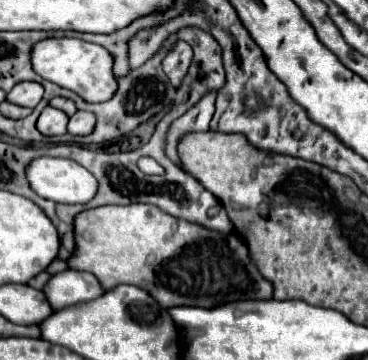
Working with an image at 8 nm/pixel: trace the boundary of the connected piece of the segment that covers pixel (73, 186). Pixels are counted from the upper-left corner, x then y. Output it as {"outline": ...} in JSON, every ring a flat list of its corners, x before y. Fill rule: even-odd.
{"outline":[[40,156,28,164,26,174,28,184,38,196,62,204,86,204,98,188,96,178,68,158]]}

